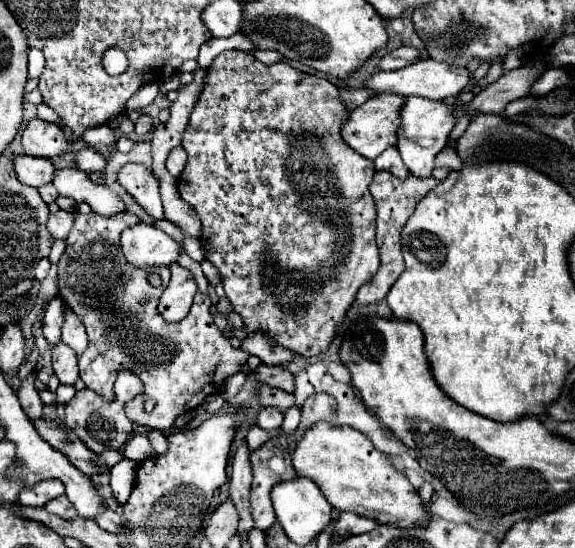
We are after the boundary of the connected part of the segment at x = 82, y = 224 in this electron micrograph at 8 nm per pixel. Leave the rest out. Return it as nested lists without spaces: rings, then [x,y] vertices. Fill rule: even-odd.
[[[74,210],[74,228],[66,238],[66,250],[58,262],[58,290],[88,332],[90,344],[78,358],[80,378],[86,388],[104,400],[114,400],[112,386],[116,372],[120,366],[126,366],[138,372],[146,386],[142,396],[124,406],[126,416],[140,426],[170,430],[176,416],[194,410],[206,396],[218,394],[222,382],[248,360],[248,352],[236,350],[230,340],[220,334],[212,322],[210,298],[200,292],[194,296],[188,318],[178,324],[170,324],[162,318],[158,298],[170,278],[168,266],[138,270],[130,266],[120,248],[120,232],[136,222],[138,218],[130,212],[100,216],[96,212],[82,214]],[[152,274],[160,274],[160,290],[148,282]],[[146,400],[156,400],[152,414],[144,414]]]

